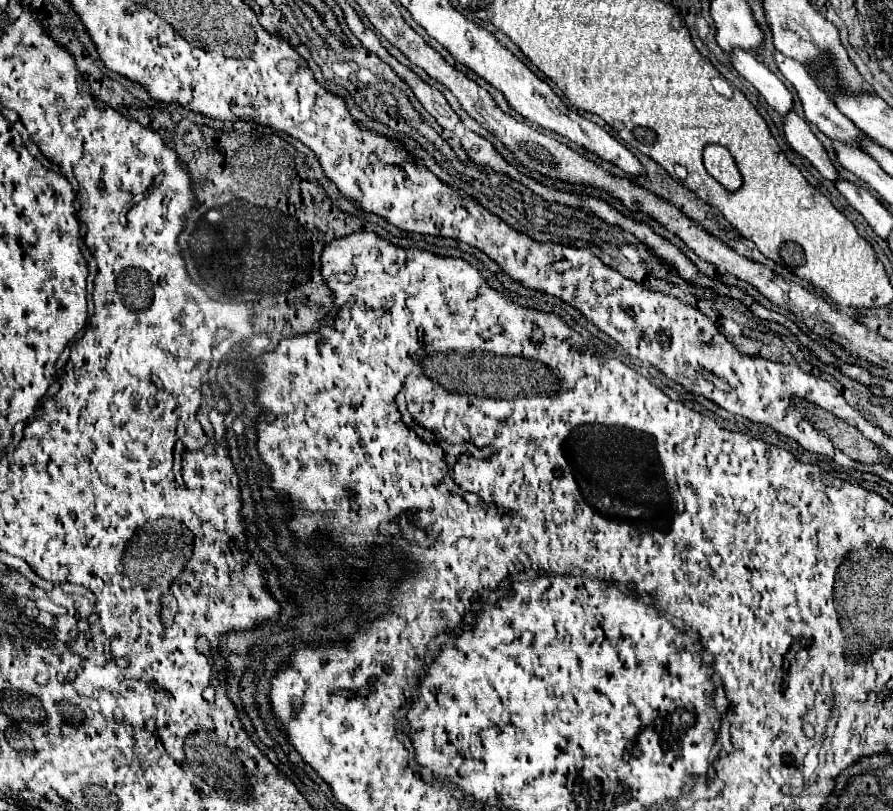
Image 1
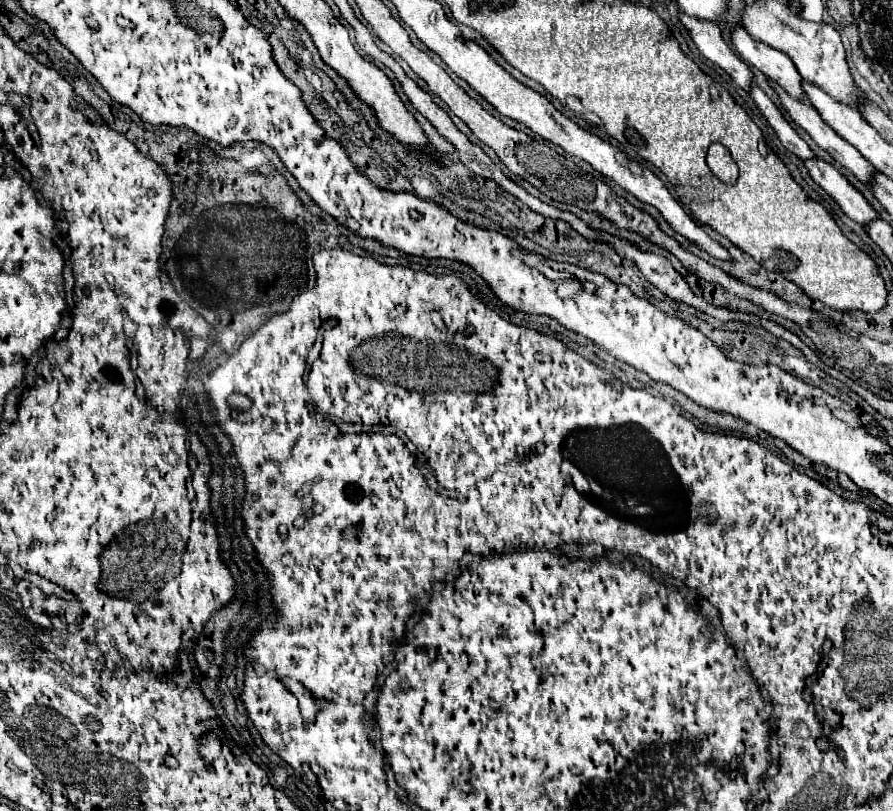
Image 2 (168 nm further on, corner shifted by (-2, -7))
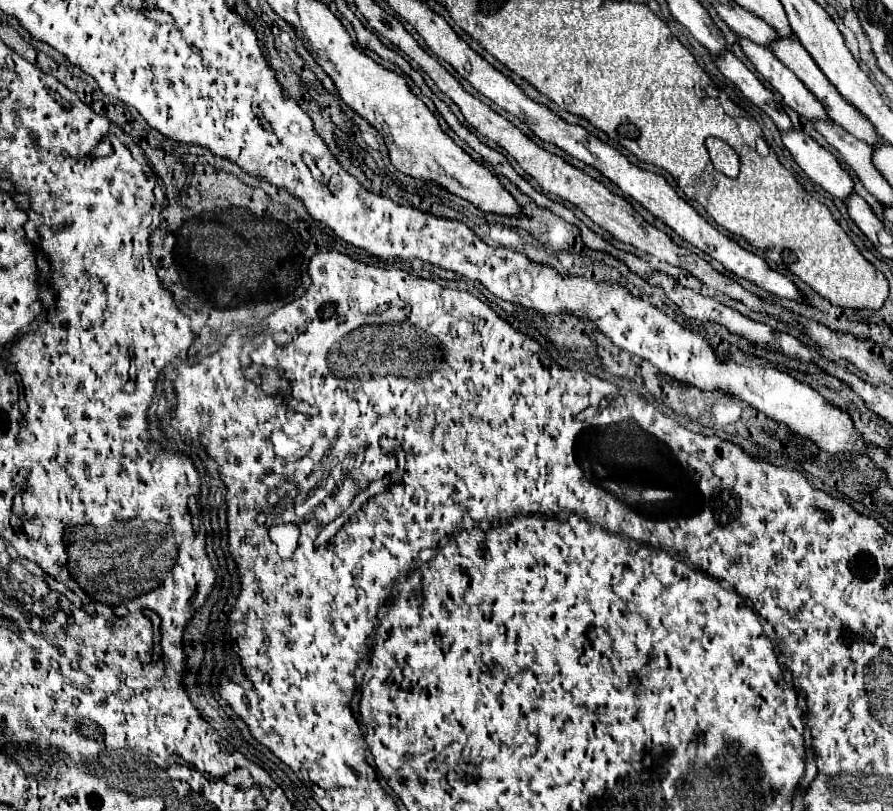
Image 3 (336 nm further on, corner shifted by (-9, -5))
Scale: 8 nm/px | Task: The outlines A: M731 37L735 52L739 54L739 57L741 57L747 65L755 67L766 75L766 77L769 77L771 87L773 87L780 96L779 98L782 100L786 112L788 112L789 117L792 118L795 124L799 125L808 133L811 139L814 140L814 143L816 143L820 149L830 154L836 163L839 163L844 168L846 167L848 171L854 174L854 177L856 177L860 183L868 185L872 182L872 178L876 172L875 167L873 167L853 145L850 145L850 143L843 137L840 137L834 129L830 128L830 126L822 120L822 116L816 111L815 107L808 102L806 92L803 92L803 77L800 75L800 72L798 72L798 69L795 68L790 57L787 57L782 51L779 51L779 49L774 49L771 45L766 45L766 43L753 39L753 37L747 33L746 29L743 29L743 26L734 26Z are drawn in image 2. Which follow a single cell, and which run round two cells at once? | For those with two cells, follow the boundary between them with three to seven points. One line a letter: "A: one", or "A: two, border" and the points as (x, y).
A: two, border (771, 82), (775, 81), (797, 100), (807, 101)

